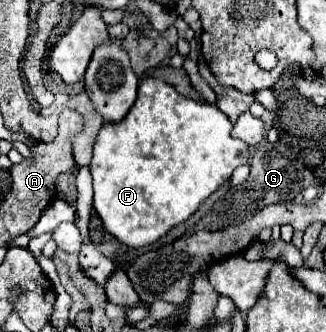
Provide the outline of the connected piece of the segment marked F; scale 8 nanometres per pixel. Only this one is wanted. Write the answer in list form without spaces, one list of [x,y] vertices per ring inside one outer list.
[[[158,78],[140,80],[138,100],[120,124],[104,124],[90,160],[94,178],[94,210],[102,218],[104,228],[128,248],[144,248],[154,244],[174,226],[186,222],[198,206],[212,196],[238,166],[248,164],[248,146],[230,136],[232,124],[224,112],[206,102],[194,102],[180,96],[170,84]]]

